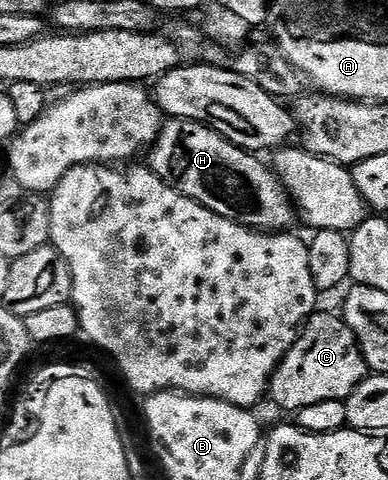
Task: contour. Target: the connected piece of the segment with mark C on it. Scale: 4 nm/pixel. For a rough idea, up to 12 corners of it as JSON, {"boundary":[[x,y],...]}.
{"boundary":[[315,312],[270,380],[297,411],[345,401],[368,376],[341,316]]}

